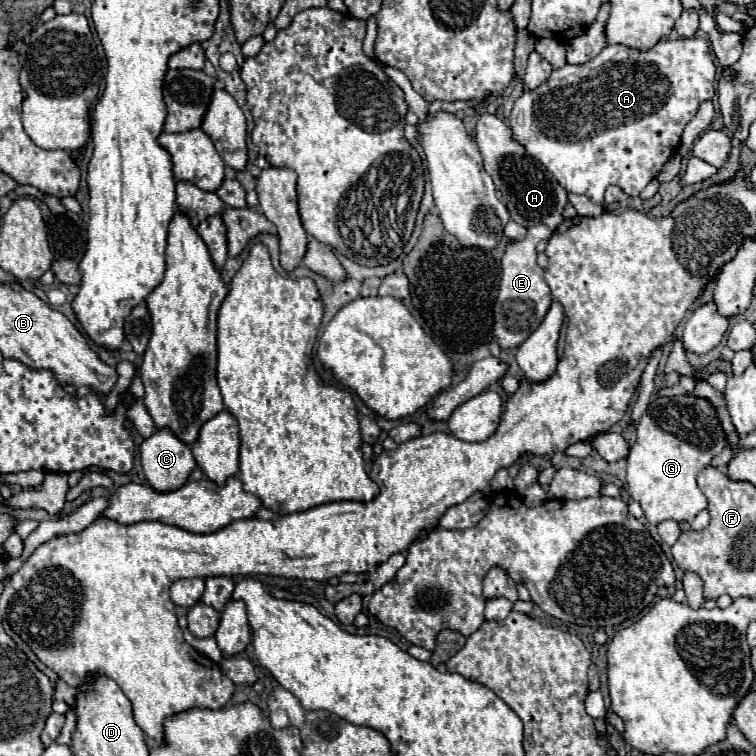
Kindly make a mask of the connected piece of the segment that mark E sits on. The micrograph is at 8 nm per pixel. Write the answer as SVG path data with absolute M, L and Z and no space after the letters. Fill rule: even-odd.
M543 224L529 228L525 240L509 242L505 254L501 258L501 286L497 294L497 302L493 306L493 336L499 342L501 350L517 348L533 330L541 324L543 316L551 306L551 292L543 278L543 270L537 264L537 242L549 238L551 230Z

